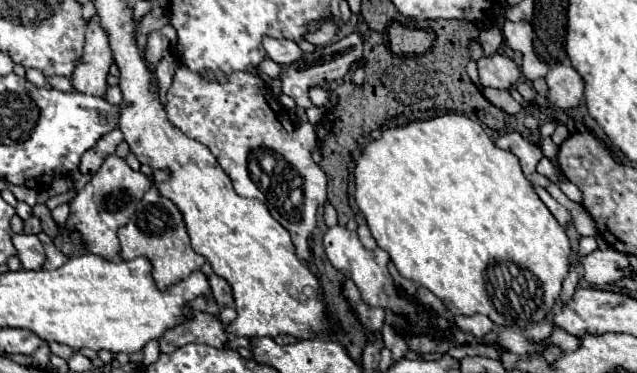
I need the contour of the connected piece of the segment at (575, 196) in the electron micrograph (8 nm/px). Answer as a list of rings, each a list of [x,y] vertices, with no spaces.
[[[567,181],[567,182],[559,182],[559,187],[562,192],[573,202],[581,203],[582,201],[582,193],[577,188],[576,185]]]

